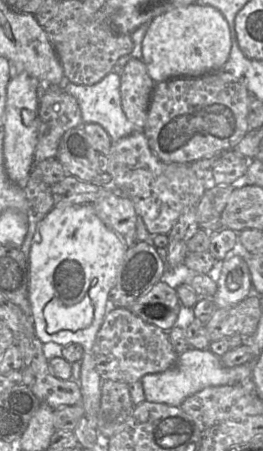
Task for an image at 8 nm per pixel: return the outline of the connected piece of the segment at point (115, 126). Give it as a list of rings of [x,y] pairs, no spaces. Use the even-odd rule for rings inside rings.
[[[114,71],[94,85],[74,84],[65,80],[62,87],[77,100],[82,124],[101,125],[113,142],[137,130],[123,112],[120,75]]]

